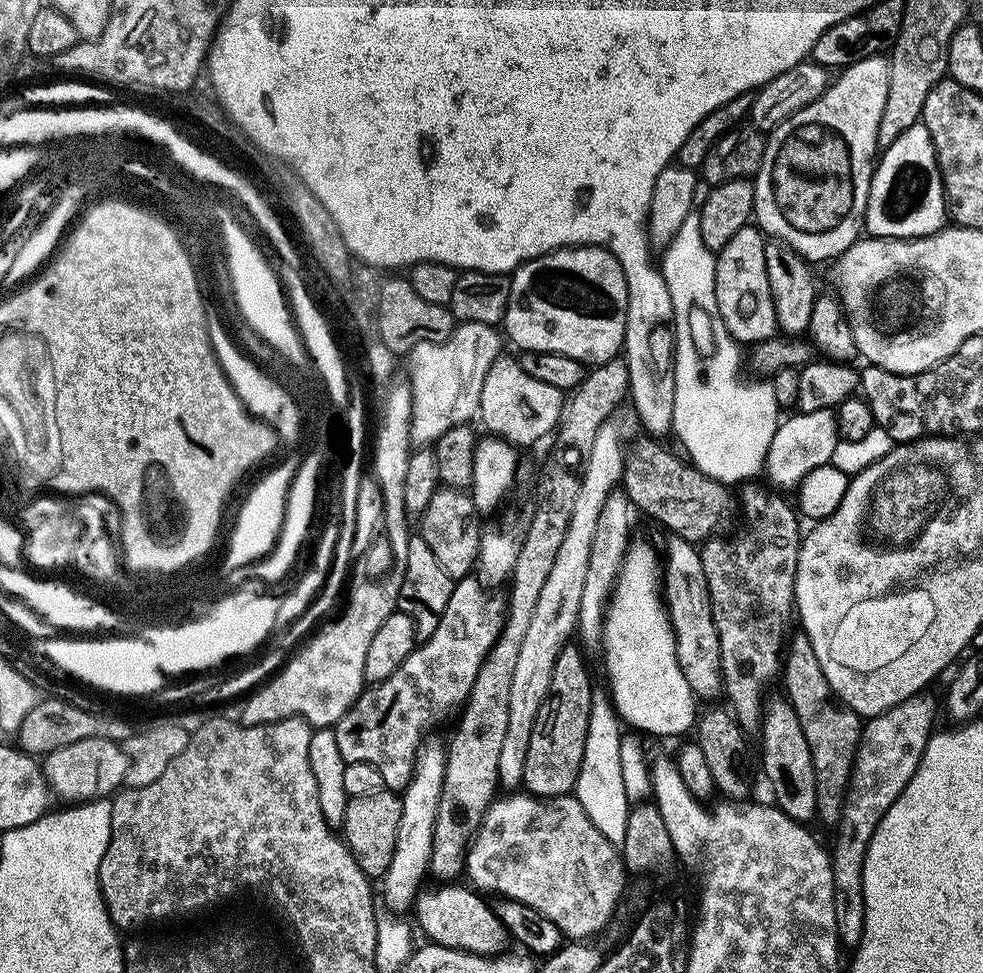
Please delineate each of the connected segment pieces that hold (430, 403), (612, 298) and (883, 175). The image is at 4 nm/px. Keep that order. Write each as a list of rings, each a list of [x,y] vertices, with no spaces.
[[[482,322],[461,323],[452,331],[451,338],[438,343],[416,343],[408,353],[408,376],[412,385],[412,418],[410,439],[416,446],[428,446],[432,441],[443,439],[452,428],[467,425],[468,419],[475,417],[480,410],[480,395],[484,385],[484,376],[497,360],[501,359],[500,336],[491,324]]]
[[[569,246],[567,248],[558,248],[555,252],[548,252],[544,256],[535,256],[532,260],[525,260],[523,264],[520,265],[519,268],[516,269],[515,272],[511,273],[510,283],[508,286],[508,309],[506,310],[506,314],[504,315],[504,319],[502,321],[503,331],[506,333],[508,331],[508,336],[513,340],[514,343],[517,344],[520,348],[525,348],[523,351],[528,354],[539,354],[539,353],[552,353],[554,355],[564,355],[568,359],[574,359],[579,361],[580,364],[584,366],[597,366],[600,364],[606,363],[608,360],[613,359],[623,349],[624,347],[624,331],[626,330],[626,318],[628,317],[628,283],[626,282],[626,278],[624,277],[624,271],[622,270],[622,266],[618,262],[618,258],[614,258],[614,254],[610,254],[604,248],[597,248],[595,246]]]
[[[922,122],[910,126],[910,130],[901,134],[894,146],[883,149],[875,161],[864,215],[867,235],[882,236],[886,240],[933,236],[945,227],[949,216],[948,198],[944,195],[944,180],[940,177],[930,130],[926,130]]]

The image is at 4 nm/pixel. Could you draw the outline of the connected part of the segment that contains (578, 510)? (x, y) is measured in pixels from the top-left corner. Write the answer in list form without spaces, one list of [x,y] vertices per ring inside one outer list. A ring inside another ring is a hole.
[[[620,405],[606,421],[601,424],[589,460],[584,464],[579,486],[579,496],[574,504],[567,532],[562,540],[554,564],[548,573],[544,587],[538,595],[538,601],[532,613],[526,635],[520,645],[508,695],[509,717],[506,735],[499,754],[499,781],[509,788],[517,787],[523,781],[526,749],[529,745],[530,732],[538,707],[546,696],[550,686],[551,671],[558,654],[569,643],[578,625],[582,588],[588,572],[588,562],[592,540],[596,530],[598,515],[609,494],[621,483],[626,465],[626,450],[621,440],[637,439],[639,415],[633,407]],[[616,485],[616,487],[614,487]],[[572,634],[572,636],[571,636]]]

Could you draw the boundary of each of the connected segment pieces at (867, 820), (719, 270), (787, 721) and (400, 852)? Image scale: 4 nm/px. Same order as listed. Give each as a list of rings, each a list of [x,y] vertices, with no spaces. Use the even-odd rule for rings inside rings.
[[[915,696],[898,702],[890,710],[871,717],[863,725],[856,760],[852,763],[852,778],[844,793],[840,818],[834,825],[836,841],[830,844],[832,873],[834,874],[834,922],[838,922],[840,943],[845,949],[854,950],[860,944],[866,922],[866,906],[862,894],[862,870],[870,838],[878,822],[894,806],[898,794],[918,770],[928,739],[934,735],[932,723],[936,720],[938,704]]]
[[[749,226],[738,230],[738,234],[734,234],[734,238],[730,238],[730,242],[726,242],[726,246],[715,253],[716,304],[714,312],[723,331],[741,346],[752,346],[761,338],[773,337],[778,332],[776,311],[770,294],[770,282],[766,278],[765,243],[765,237],[759,227]]]
[[[787,699],[767,701],[763,707],[760,737],[762,736],[762,768],[774,792],[774,802],[792,820],[809,823],[815,819],[817,808],[816,771],[810,748],[802,734],[801,724]]]
[[[436,734],[429,735],[420,745],[416,754],[416,768],[412,779],[408,781],[403,793],[404,813],[398,826],[398,838],[394,842],[394,858],[390,870],[382,877],[384,900],[396,912],[404,912],[416,903],[416,895],[422,891],[420,879],[429,875],[428,862],[432,853],[434,838],[434,818],[438,814],[438,800],[442,794],[442,784],[446,774],[446,744]]]

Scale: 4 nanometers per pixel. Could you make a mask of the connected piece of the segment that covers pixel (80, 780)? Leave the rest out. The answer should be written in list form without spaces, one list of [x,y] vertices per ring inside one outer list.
[[[101,736],[82,738],[82,742],[70,742],[70,746],[62,746],[58,750],[48,753],[43,757],[42,769],[44,779],[49,789],[56,792],[64,802],[87,802],[97,795],[96,792],[103,784],[112,780],[111,772],[117,772],[122,778],[128,776],[130,756],[124,752],[119,743],[107,740]]]

